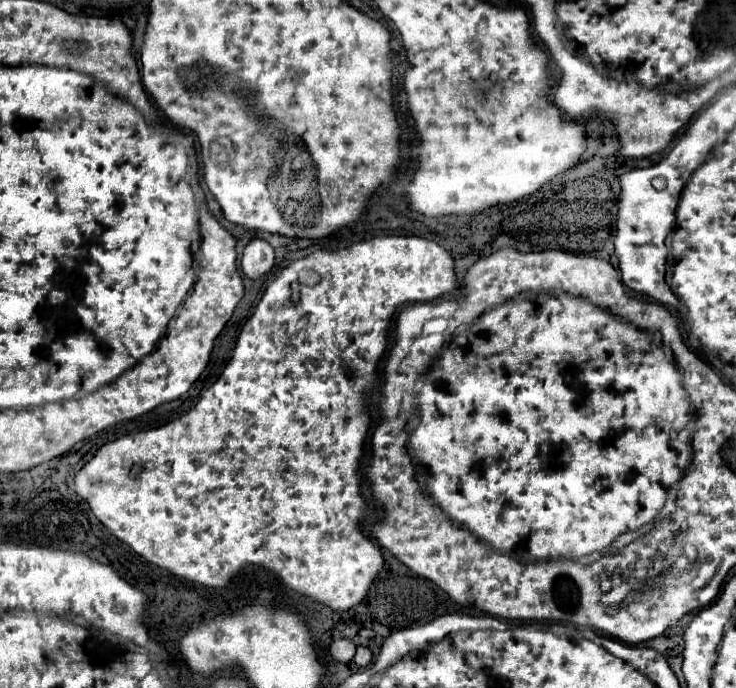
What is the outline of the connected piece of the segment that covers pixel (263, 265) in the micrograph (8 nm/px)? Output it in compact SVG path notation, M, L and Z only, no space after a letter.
M255 237L249 241L249 245L243 251L241 269L247 277L259 279L261 275L265 275L273 267L273 261L275 261L273 247L265 239Z

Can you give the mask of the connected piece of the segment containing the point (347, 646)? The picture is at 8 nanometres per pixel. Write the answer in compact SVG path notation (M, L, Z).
M337 639L329 647L329 655L339 663L349 663L355 653L355 643L349 639Z

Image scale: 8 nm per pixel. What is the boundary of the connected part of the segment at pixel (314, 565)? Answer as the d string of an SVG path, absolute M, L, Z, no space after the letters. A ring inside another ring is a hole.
M381 235L373 239L359 241L347 249L319 249L311 255L293 261L285 269L279 271L275 281L267 287L263 299L255 307L255 313L243 325L243 331L237 339L237 347L233 357L221 377L209 387L199 403L179 419L139 431L135 435L119 437L111 443L105 443L95 457L77 473L75 477L75 491L81 499L85 499L93 511L93 515L123 543L127 543L135 553L139 553L149 563L167 569L177 577L185 577L189 581L197 581L205 587L223 589L231 583L231 579L245 567L245 565L259 565L267 567L275 573L279 582L285 583L293 591L311 597L313 601L327 605L335 611L347 611L359 605L375 577L385 565L381 549L371 541L370 537L361 530L361 523L370 515L376 513L374 507L361 497L361 459L365 449L367 431L371 425L371 417L367 411L367 393L379 383L377 365L384 358L387 350L387 335L389 323L399 305L407 303L425 303L445 297L459 289L459 281L455 275L455 261L439 247L435 241L417 237L417 235ZM305 273L313 273L317 281L307 281Z

